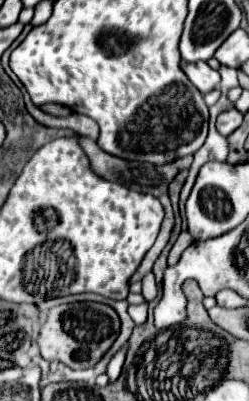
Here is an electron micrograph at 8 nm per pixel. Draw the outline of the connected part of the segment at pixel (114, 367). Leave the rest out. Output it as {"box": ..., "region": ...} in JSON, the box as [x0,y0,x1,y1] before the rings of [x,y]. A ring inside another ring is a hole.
{"box":[107,348,125,382],"region":[[[125,348],[121,352],[117,352],[117,356],[109,362],[107,366],[107,376],[109,376],[109,382],[117,380],[119,374],[121,374],[121,366],[123,366],[123,360],[125,360]]]}

